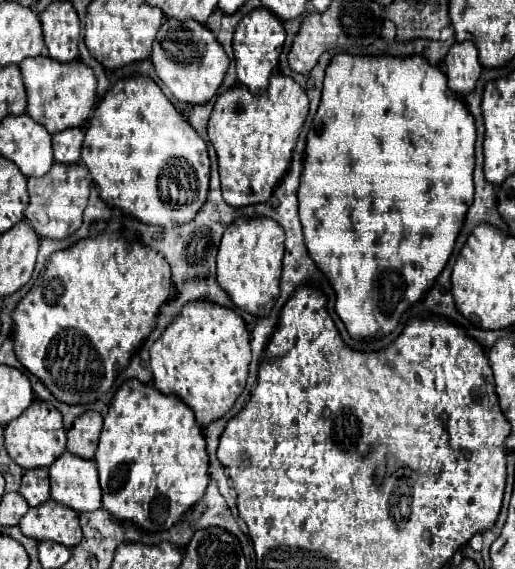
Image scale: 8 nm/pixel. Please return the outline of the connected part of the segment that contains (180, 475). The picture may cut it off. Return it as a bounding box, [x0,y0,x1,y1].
[94,380,210,532]

